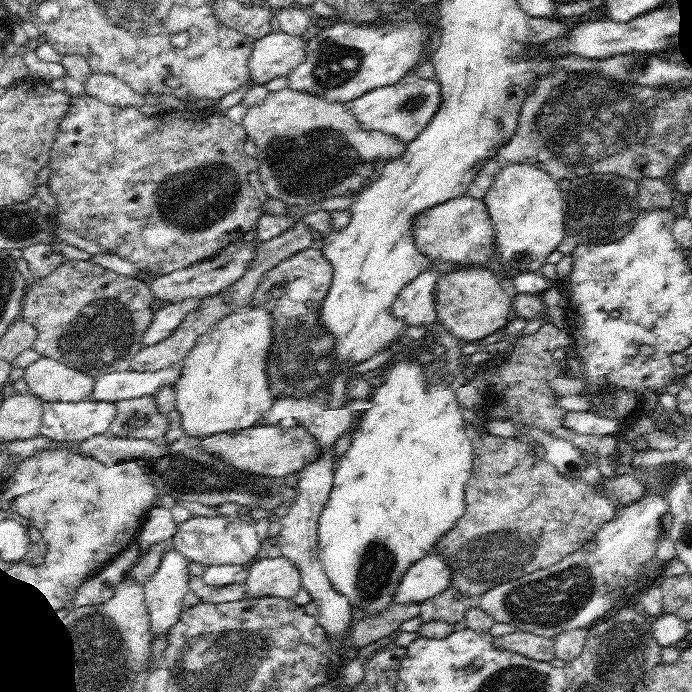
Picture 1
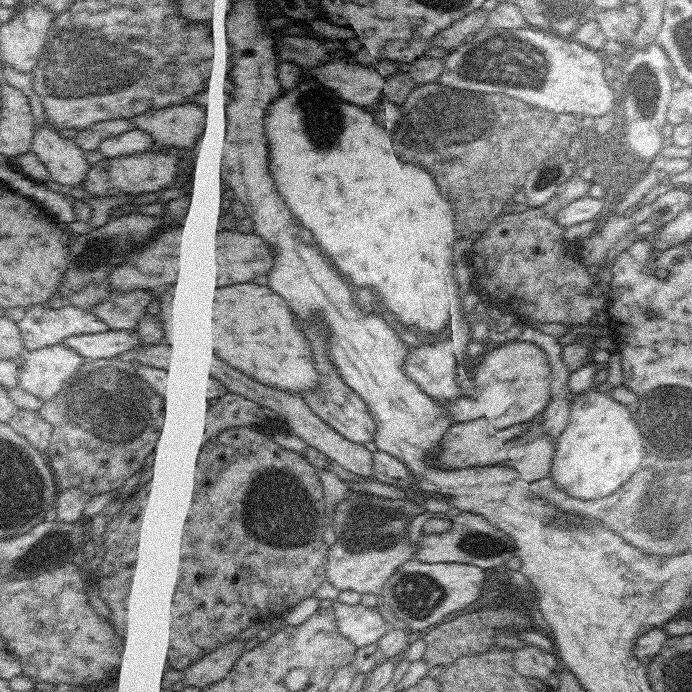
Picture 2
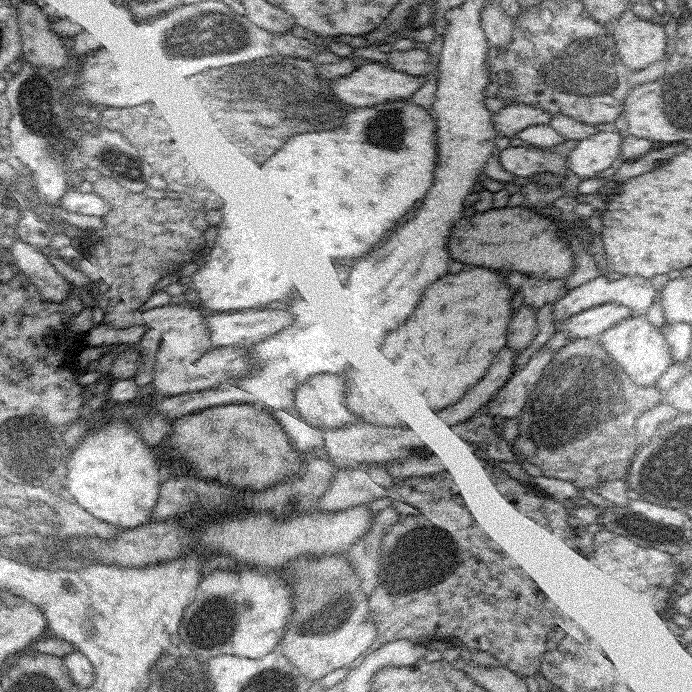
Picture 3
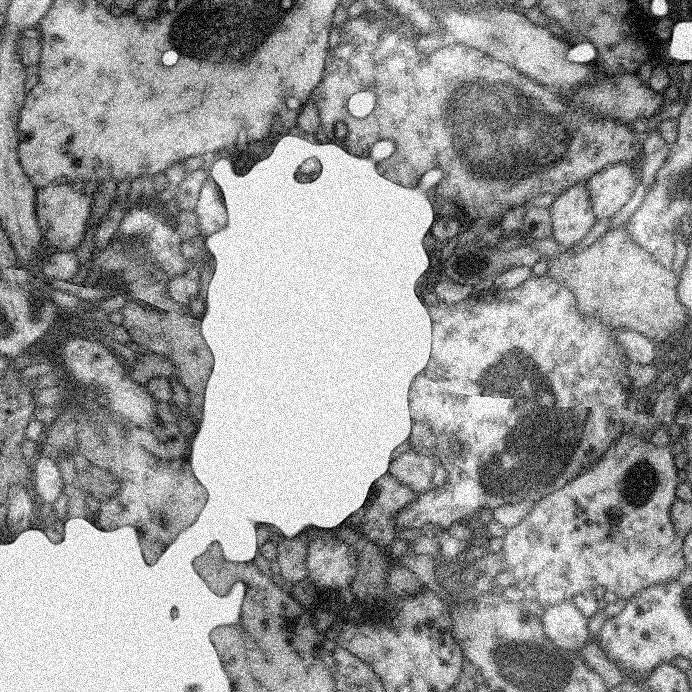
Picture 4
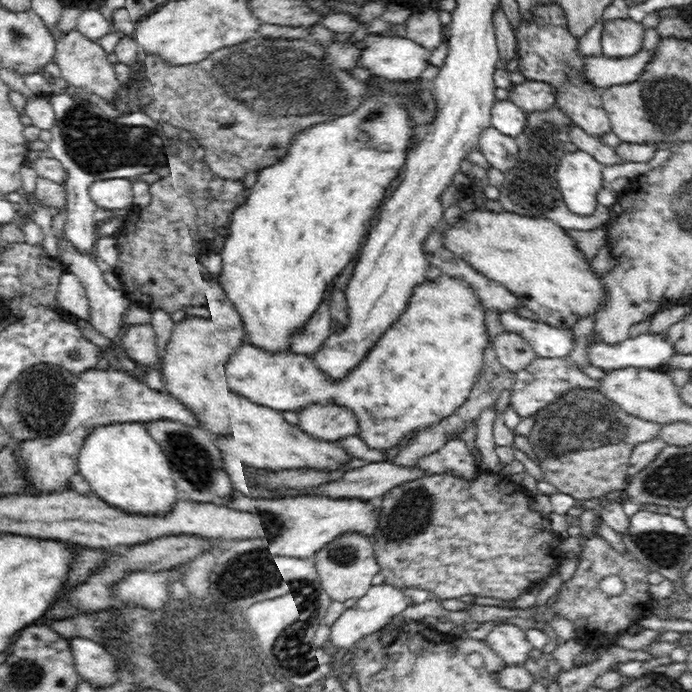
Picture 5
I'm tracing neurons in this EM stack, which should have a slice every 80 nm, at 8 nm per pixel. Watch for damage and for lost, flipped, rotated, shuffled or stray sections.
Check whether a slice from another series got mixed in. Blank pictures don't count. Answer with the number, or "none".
4

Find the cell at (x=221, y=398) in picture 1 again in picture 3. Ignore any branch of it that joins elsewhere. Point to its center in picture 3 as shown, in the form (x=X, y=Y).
(x=461, y=326)

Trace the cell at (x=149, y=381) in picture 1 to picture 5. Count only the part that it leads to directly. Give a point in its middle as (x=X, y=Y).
(x=649, y=350)

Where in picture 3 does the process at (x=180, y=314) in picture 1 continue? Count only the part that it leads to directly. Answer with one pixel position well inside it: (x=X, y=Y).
(x=512, y=400)

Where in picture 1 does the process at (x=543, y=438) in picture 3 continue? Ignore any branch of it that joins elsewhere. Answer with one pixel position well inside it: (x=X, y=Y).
(x=89, y=318)

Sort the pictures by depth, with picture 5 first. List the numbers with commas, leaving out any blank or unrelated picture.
5, 3, 2, 1

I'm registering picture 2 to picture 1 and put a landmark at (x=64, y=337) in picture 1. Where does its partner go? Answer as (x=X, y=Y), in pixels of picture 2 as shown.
(x=79, y=412)

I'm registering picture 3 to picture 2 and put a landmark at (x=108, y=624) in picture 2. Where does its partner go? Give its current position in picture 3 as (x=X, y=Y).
(x=555, y=647)

